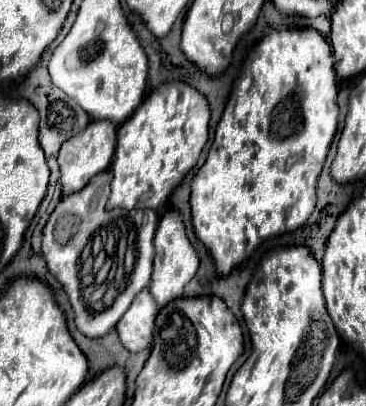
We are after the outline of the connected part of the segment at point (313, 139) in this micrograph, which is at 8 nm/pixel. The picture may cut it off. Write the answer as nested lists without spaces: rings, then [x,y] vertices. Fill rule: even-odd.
[[[313,29],[271,31],[253,47],[225,105],[207,161],[193,179],[195,235],[211,253],[219,279],[247,261],[263,239],[291,233],[309,219],[317,201],[317,177],[337,131],[337,117],[337,75],[331,47],[323,35]],[[329,119],[333,119],[333,131],[325,131]]]

